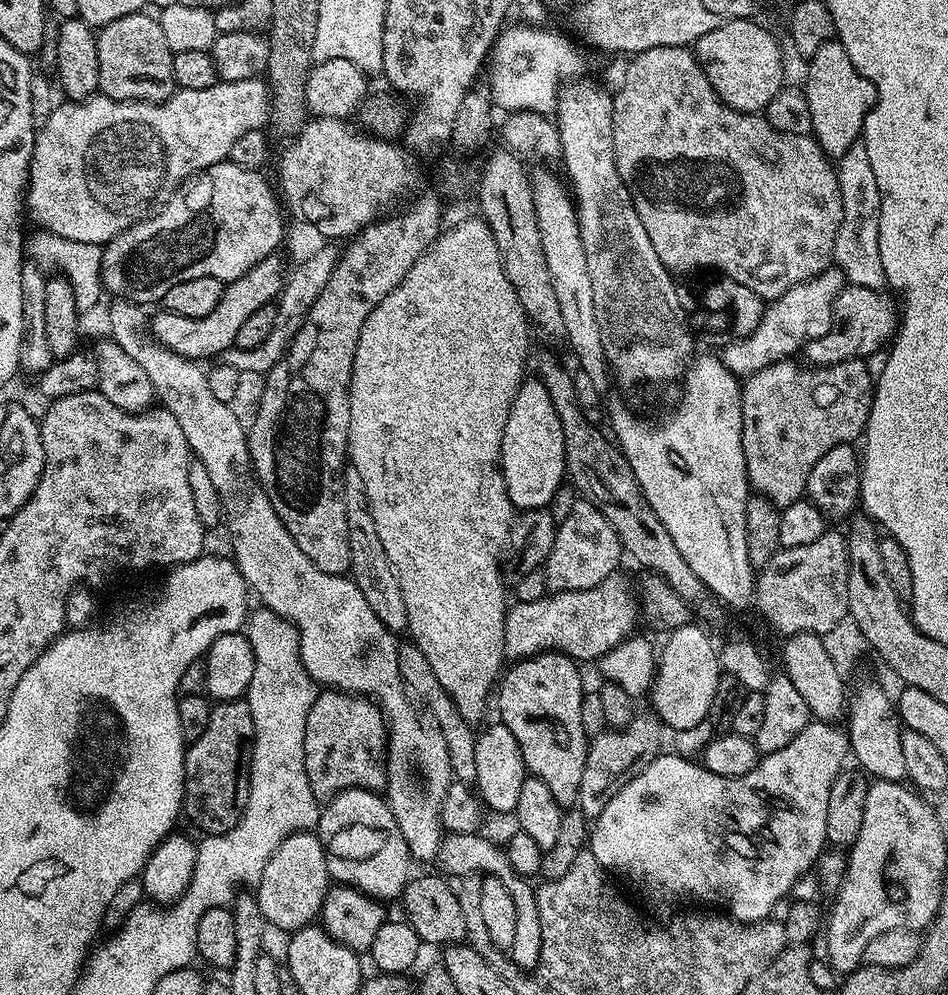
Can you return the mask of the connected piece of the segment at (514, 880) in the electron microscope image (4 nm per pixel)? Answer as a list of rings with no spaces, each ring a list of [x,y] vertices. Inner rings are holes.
[[[464,832],[461,836],[445,839],[441,843],[438,853],[439,863],[452,864],[457,874],[481,873],[491,874],[510,890],[510,896],[514,898],[514,908],[516,910],[516,921],[514,922],[514,942],[510,949],[510,957],[513,963],[521,969],[531,970],[540,962],[542,954],[542,922],[540,921],[540,911],[536,901],[536,888],[533,887],[525,877],[519,876],[510,866],[510,858],[503,847],[500,848],[492,840],[487,840],[484,836],[475,836],[472,832]]]

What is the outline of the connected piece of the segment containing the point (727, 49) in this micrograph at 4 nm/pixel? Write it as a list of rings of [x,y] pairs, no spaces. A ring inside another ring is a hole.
[[[755,19],[727,20],[696,39],[696,59],[706,66],[708,81],[724,103],[740,112],[759,113],[785,87],[780,44]]]

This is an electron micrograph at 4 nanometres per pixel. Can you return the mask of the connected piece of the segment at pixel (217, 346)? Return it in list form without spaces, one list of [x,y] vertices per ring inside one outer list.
[[[279,255],[267,256],[265,260],[257,262],[256,267],[246,274],[242,274],[237,280],[231,281],[224,289],[224,296],[218,302],[210,314],[202,319],[186,318],[167,310],[150,320],[150,331],[159,344],[164,344],[174,355],[184,356],[185,359],[195,362],[205,362],[211,356],[227,353],[235,345],[238,330],[254,314],[254,310],[267,308],[284,291],[286,268],[279,260]]]

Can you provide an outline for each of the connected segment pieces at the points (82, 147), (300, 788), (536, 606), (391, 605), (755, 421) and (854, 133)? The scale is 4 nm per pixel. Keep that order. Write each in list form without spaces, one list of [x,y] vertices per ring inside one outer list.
[[[249,78],[246,80],[233,80],[231,82],[217,82],[210,85],[209,88],[202,90],[186,90],[180,88],[172,93],[168,99],[163,100],[161,104],[151,102],[125,102],[122,100],[112,100],[109,96],[97,94],[87,100],[79,102],[60,102],[56,109],[46,118],[44,124],[39,125],[36,132],[36,145],[32,151],[32,162],[28,169],[28,183],[26,185],[26,208],[32,211],[32,216],[41,224],[41,229],[47,230],[54,235],[60,235],[62,238],[72,239],[74,242],[92,243],[105,245],[113,240],[118,234],[122,234],[132,224],[137,224],[149,215],[153,207],[152,199],[160,192],[160,187],[164,183],[179,185],[188,179],[189,176],[195,176],[197,172],[214,166],[223,164],[231,157],[234,142],[242,134],[250,130],[261,130],[268,124],[268,110],[270,107],[270,88],[263,79]]]
[[[256,616],[253,620],[251,617],[246,624],[246,635],[248,641],[252,643],[256,659],[254,678],[246,693],[248,709],[254,718],[256,735],[252,741],[250,767],[246,772],[246,795],[242,800],[240,819],[226,833],[205,835],[199,841],[199,845],[204,847],[204,852],[198,848],[196,850],[200,864],[208,864],[208,872],[212,872],[212,868],[228,868],[228,872],[232,872],[232,868],[236,868],[236,886],[255,885],[272,852],[279,844],[287,836],[315,829],[320,823],[322,811],[321,805],[310,790],[310,782],[304,769],[304,735],[306,718],[312,709],[314,699],[314,691],[312,692],[314,684],[302,663],[302,641],[297,629],[291,623],[279,624],[276,620],[279,619],[272,618],[267,624],[262,617]]]
[[[621,574],[607,576],[599,588],[552,592],[524,598],[507,609],[504,617],[504,651],[512,658],[527,658],[545,650],[590,652],[600,656],[637,631],[638,600]]]
[[[363,503],[352,504],[345,510],[348,519],[348,537],[352,540],[352,566],[358,590],[370,602],[370,610],[384,623],[385,628],[393,634],[400,634],[408,628],[408,611],[404,599],[400,597],[400,584],[394,579],[382,542],[374,528],[374,518]]]
[[[785,358],[777,360],[775,364],[766,366],[762,370],[758,370],[753,376],[747,377],[743,381],[740,389],[740,401],[742,402],[742,450],[744,451],[744,461],[746,462],[746,470],[748,471],[748,483],[759,495],[764,496],[771,504],[775,504],[777,509],[783,510],[792,505],[795,500],[801,499],[805,495],[808,487],[808,479],[810,478],[810,470],[814,468],[814,462],[818,462],[818,458],[826,450],[830,450],[839,444],[852,444],[855,436],[865,431],[868,427],[868,415],[872,409],[872,394],[874,391],[874,376],[868,373],[868,368],[864,365],[865,361],[860,358],[851,360],[838,361],[836,364],[825,364],[816,366],[809,370],[807,367],[799,368],[796,364],[791,364],[791,359]]]
[[[833,38],[822,46],[807,61],[808,81],[802,84],[802,91],[810,102],[812,131],[820,149],[830,158],[839,158],[861,139],[864,118],[876,98],[876,85],[871,84],[850,62],[850,54],[841,46],[839,39]]]

